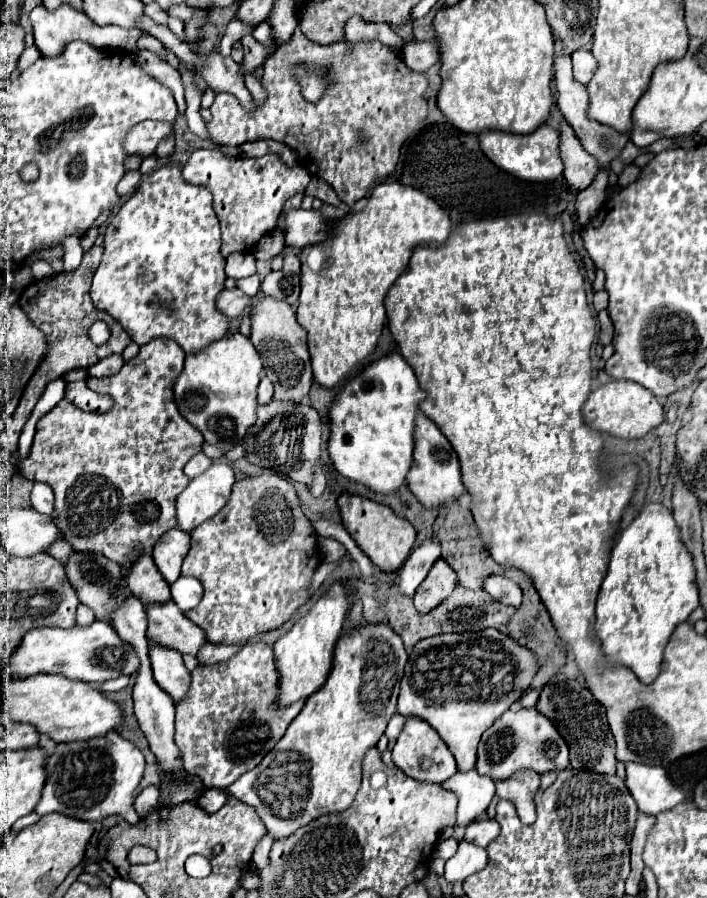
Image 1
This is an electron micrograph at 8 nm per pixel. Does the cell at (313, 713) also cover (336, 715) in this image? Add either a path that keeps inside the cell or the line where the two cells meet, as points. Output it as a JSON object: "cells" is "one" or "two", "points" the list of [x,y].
{"cells":"one","points":[[324,721]]}

